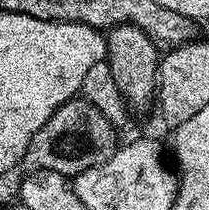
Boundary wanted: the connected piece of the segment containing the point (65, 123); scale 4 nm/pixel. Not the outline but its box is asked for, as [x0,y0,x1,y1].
[24,98,119,178]

